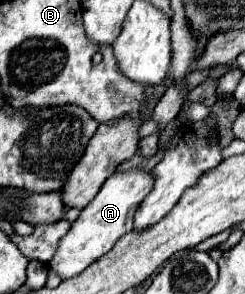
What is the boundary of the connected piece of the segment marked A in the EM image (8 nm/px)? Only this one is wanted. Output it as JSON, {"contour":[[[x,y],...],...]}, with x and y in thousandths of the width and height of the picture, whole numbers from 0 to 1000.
{"contour":[[[543,571],[445,599],[412,633],[404,660],[363,687],[363,701],[331,714],[322,741],[290,762],[273,803],[241,823],[241,850],[200,891],[200,912],[224,918],[249,946],[290,946],[339,925],[371,891],[412,878],[429,857],[445,857],[502,796],[543,782],[543,728],[559,701],[584,687],[584,673],[608,660],[608,646],[624,646],[616,578]]]}

